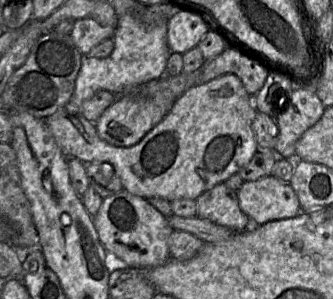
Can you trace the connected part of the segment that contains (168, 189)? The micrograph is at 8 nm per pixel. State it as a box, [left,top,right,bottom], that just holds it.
[45,74,257,201]

